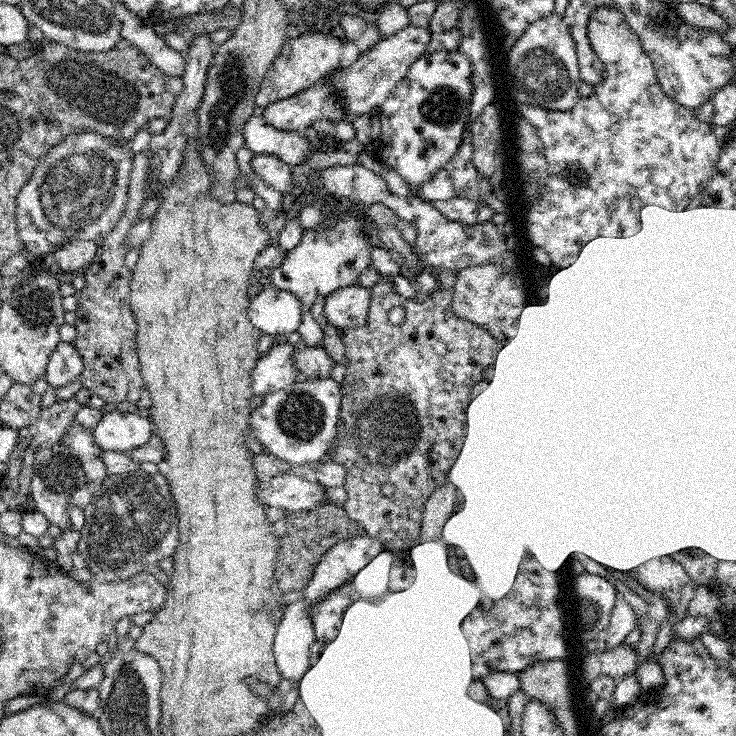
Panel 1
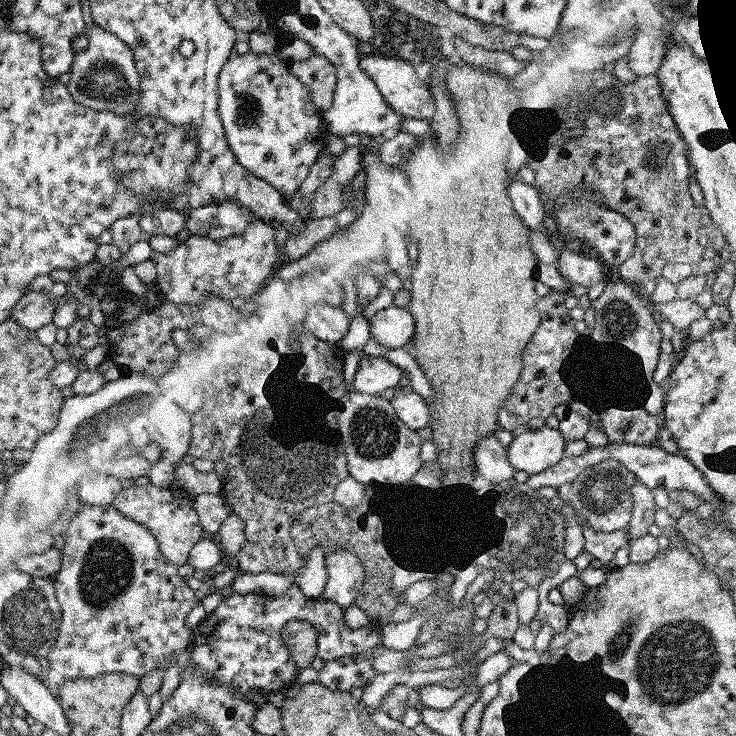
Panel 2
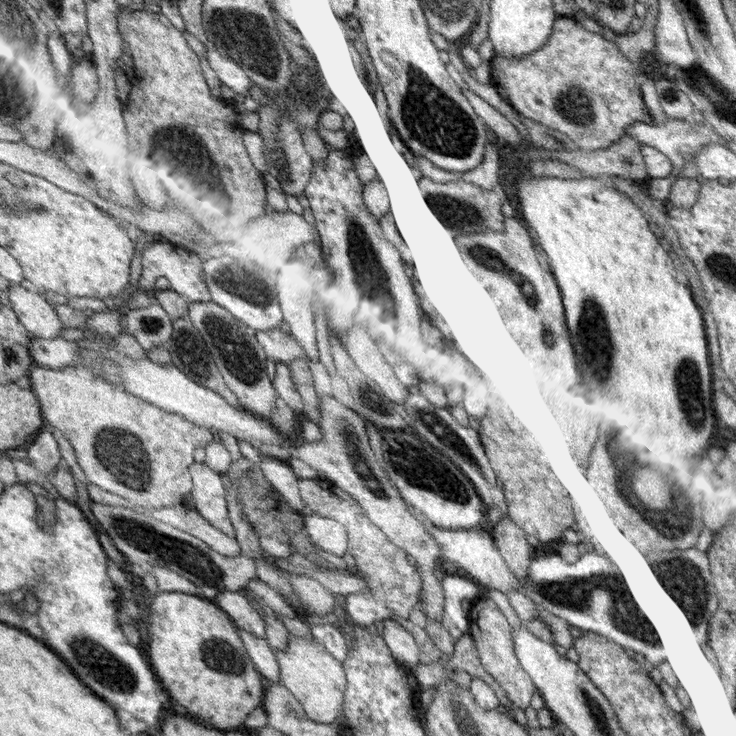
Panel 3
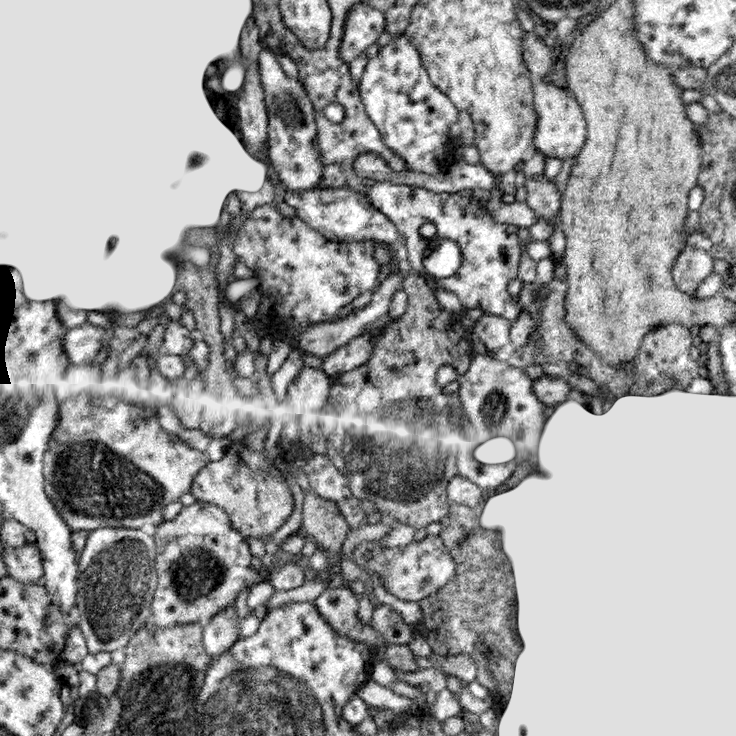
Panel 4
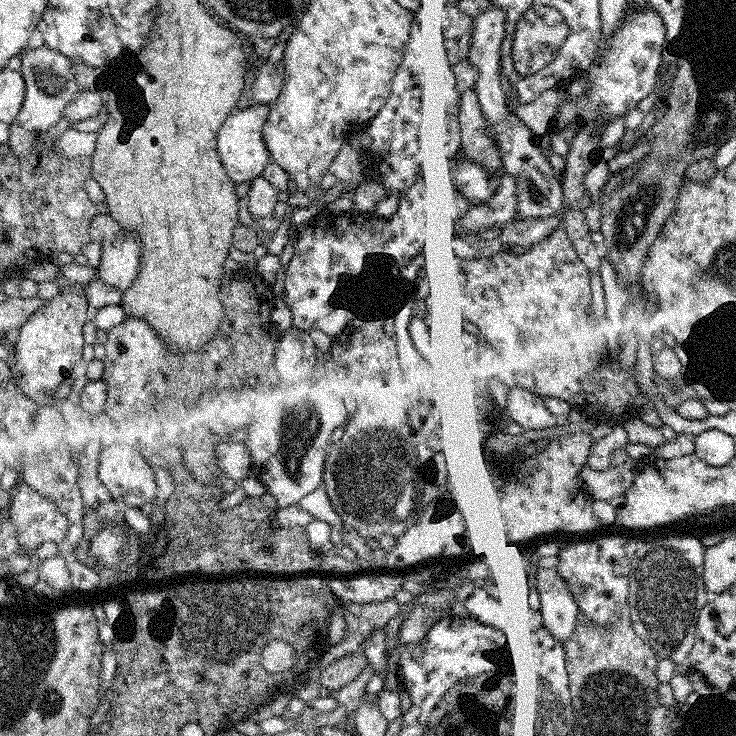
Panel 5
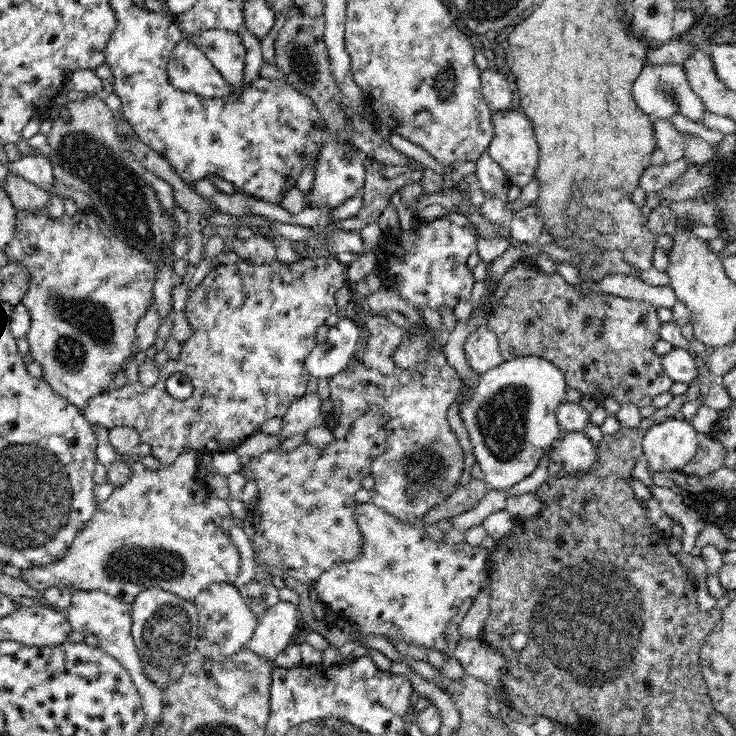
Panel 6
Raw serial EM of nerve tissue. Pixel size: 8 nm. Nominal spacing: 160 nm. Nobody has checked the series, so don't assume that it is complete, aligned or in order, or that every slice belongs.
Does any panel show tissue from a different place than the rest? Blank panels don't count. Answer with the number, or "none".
3

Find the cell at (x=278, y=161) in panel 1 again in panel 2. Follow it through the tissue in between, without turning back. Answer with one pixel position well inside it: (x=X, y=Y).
(x=388, y=194)

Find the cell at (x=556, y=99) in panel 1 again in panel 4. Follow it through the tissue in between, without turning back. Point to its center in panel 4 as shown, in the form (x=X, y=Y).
(x=291, y=121)

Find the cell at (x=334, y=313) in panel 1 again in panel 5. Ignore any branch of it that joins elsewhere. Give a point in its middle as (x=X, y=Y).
(x=295, y=355)

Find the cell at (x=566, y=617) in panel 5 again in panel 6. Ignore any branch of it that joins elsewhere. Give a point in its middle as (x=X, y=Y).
(x=274, y=631)

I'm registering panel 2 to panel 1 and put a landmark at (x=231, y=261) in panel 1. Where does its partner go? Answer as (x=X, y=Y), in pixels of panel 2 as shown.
(x=435, y=283)

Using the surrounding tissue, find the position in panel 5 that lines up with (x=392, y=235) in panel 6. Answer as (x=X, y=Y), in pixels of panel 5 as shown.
(x=372, y=230)

